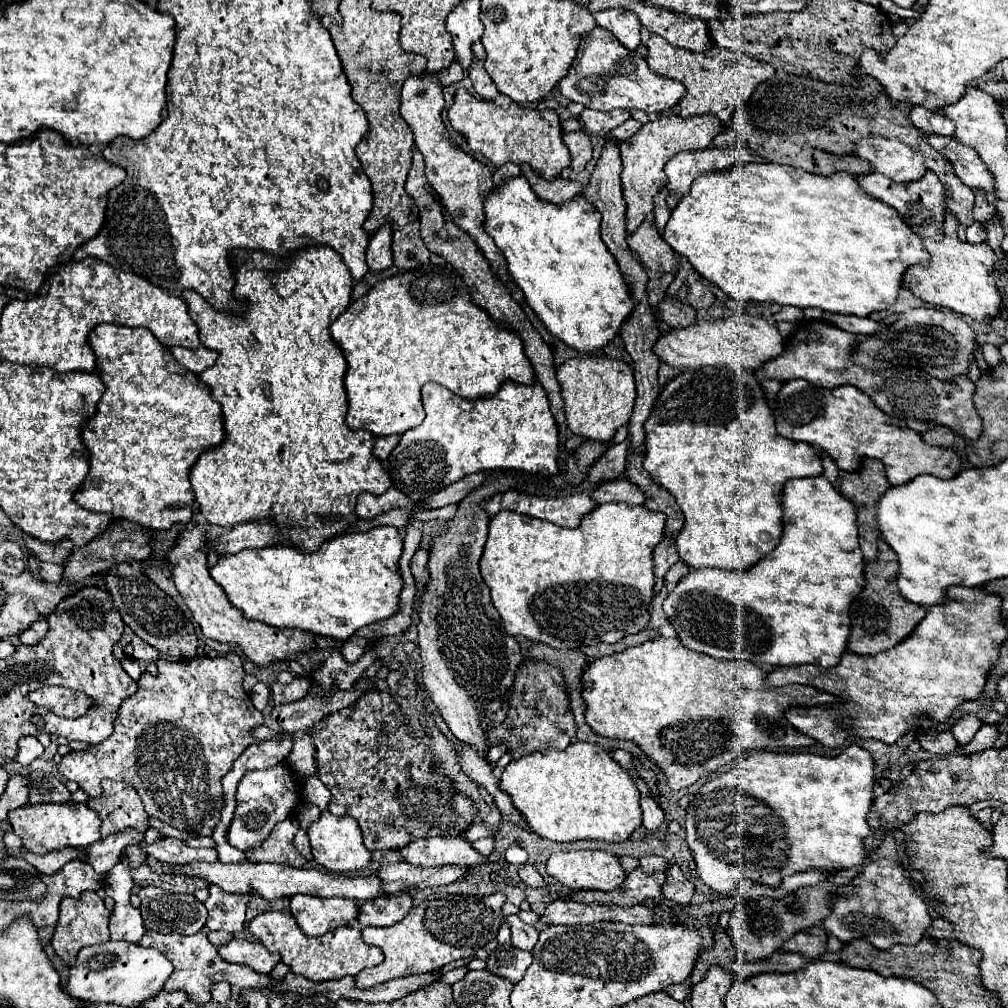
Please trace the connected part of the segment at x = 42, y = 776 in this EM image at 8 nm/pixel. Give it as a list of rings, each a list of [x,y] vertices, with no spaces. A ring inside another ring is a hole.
[[[31,771],[27,773],[27,789],[29,789],[29,803],[87,803],[89,795],[81,789],[69,793],[67,787],[59,777],[45,771]]]

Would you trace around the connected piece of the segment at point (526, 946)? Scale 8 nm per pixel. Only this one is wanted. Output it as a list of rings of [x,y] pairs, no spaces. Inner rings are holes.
[[[509,915],[505,921],[511,929],[511,945],[517,949],[523,949],[523,951],[533,951],[537,937],[539,937],[537,929],[533,925],[523,923],[519,919],[519,915]]]

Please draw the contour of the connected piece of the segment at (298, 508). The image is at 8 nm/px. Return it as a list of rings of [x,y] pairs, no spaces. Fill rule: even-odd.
[[[307,247],[303,251],[297,251],[293,253],[291,257],[267,257],[265,253],[247,253],[247,251],[235,251],[235,297],[247,301],[247,311],[243,315],[235,315],[235,313],[221,313],[221,311],[215,311],[199,293],[195,291],[183,291],[183,299],[187,301],[189,305],[189,315],[191,319],[195,321],[197,329],[199,329],[199,337],[201,337],[201,343],[213,351],[219,353],[219,359],[215,361],[213,367],[209,367],[207,371],[203,371],[199,375],[199,379],[209,385],[211,389],[211,395],[221,403],[223,407],[223,415],[225,415],[225,431],[227,431],[227,437],[223,441],[223,445],[219,445],[217,449],[213,451],[207,451],[203,453],[197,463],[193,465],[191,469],[191,485],[193,485],[193,491],[195,491],[195,499],[199,503],[199,511],[203,513],[203,517],[211,523],[211,525],[219,525],[219,527],[233,527],[233,525],[239,525],[239,523],[249,523],[249,521],[259,521],[263,517],[275,521],[279,527],[281,527],[281,535],[279,535],[279,545],[287,545],[287,547],[295,547],[303,553],[313,553],[317,551],[323,541],[331,539],[331,537],[337,537],[341,533],[345,533],[351,525],[357,523],[357,511],[355,511],[355,505],[357,505],[357,497],[361,493],[373,493],[373,495],[381,495],[385,493],[389,487],[391,487],[391,479],[389,475],[385,473],[383,465],[379,459],[373,457],[373,435],[371,433],[359,433],[359,431],[351,431],[347,425],[345,425],[345,413],[347,413],[347,399],[345,399],[345,387],[343,387],[343,377],[345,377],[345,369],[347,369],[347,363],[345,363],[345,357],[343,357],[343,351],[339,349],[339,345],[331,339],[331,333],[329,333],[329,325],[341,315],[347,311],[349,303],[351,303],[351,291],[353,291],[353,279],[351,279],[351,273],[347,271],[347,267],[343,265],[343,259],[339,259],[339,255],[329,249],[329,247]]]

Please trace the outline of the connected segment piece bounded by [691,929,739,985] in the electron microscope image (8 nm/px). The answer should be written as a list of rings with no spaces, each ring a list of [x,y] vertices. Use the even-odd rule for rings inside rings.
[[[721,929],[719,937],[715,937],[715,949],[709,949],[707,953],[703,953],[703,957],[699,957],[699,961],[695,965],[695,973],[691,977],[691,985],[699,983],[705,977],[705,973],[709,971],[709,967],[721,965],[723,969],[727,969],[729,963],[733,963],[733,961],[739,961],[739,953],[735,953],[729,933],[725,929]]]

